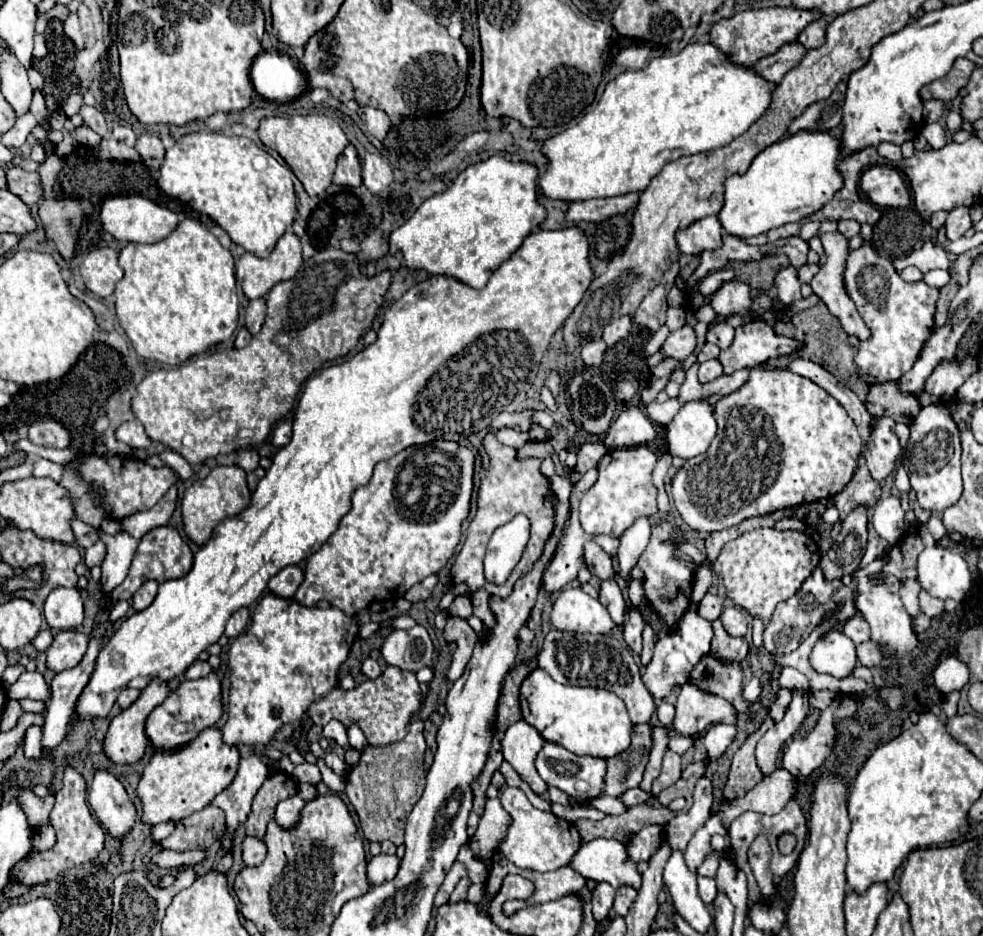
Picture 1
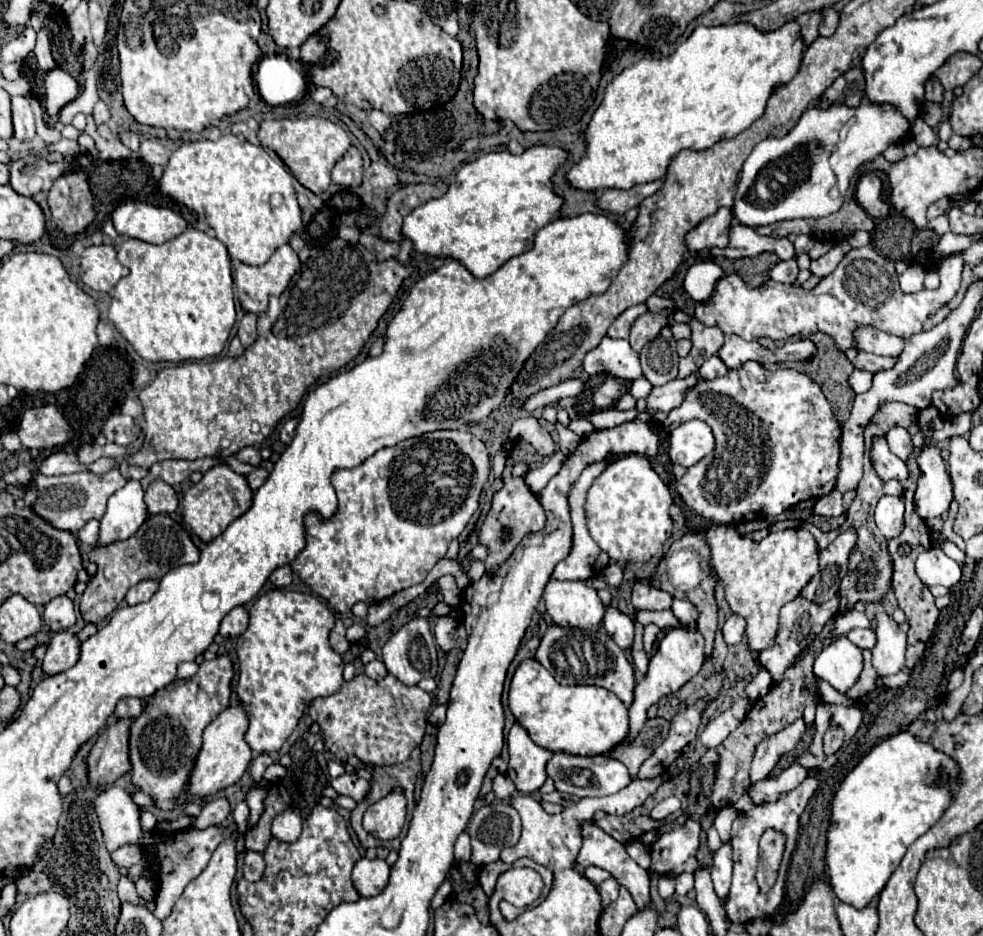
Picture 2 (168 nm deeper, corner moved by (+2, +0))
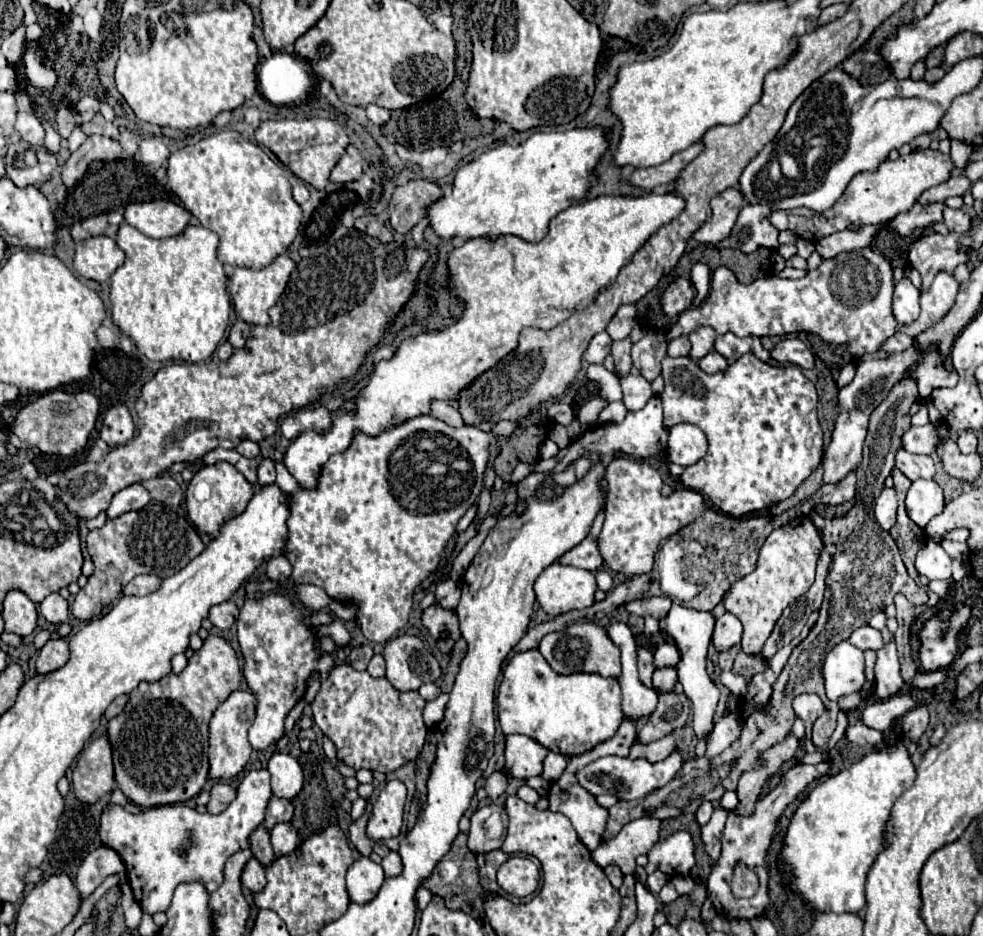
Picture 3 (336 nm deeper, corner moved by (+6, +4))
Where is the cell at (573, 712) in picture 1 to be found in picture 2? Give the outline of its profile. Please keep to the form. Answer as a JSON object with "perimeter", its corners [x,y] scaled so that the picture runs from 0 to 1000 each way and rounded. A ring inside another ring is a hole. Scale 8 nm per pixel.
{"perimeter":[[[531,705],[517,739],[517,754],[539,788],[560,803],[610,808],[639,786],[639,756],[610,733],[572,733],[545,705]]]}

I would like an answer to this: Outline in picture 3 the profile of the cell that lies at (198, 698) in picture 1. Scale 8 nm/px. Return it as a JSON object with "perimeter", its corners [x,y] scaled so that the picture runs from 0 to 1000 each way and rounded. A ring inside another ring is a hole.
{"perimeter":[[[212,679],[205,688],[203,694],[199,694],[193,703],[191,703],[191,712],[183,718],[183,720],[177,720],[177,722],[167,722],[165,726],[161,729],[144,729],[140,731],[140,735],[136,735],[132,739],[132,748],[130,752],[126,754],[126,759],[114,767],[110,771],[110,791],[112,791],[112,797],[114,797],[114,812],[116,812],[116,833],[120,838],[120,842],[126,846],[126,850],[136,857],[138,861],[144,861],[144,863],[155,863],[155,861],[167,861],[167,859],[181,859],[181,857],[189,857],[193,853],[197,853],[199,848],[203,848],[205,840],[210,838],[212,833],[212,774],[214,774],[214,767],[218,763],[218,759],[234,744],[234,739],[242,737],[244,735],[244,729],[246,729],[246,718],[244,718],[244,707],[242,707],[242,701],[238,697],[238,692],[228,684],[228,682],[222,682],[222,679]]]}

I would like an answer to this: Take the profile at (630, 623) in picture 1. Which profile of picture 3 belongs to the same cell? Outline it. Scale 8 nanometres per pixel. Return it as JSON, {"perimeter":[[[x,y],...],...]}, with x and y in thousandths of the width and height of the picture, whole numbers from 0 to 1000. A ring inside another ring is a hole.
{"perimeter":[[[657,692],[649,694],[649,716],[651,716],[653,731],[661,735],[663,733],[663,718],[665,718],[665,701]]]}

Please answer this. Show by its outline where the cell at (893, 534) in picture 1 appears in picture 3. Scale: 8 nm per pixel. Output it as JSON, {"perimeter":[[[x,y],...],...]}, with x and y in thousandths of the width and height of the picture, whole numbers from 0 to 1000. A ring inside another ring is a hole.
{"perimeter":[[[899,521],[889,541],[891,556],[899,566],[905,566],[911,560],[911,543],[914,543],[914,536],[911,536],[909,521]]]}

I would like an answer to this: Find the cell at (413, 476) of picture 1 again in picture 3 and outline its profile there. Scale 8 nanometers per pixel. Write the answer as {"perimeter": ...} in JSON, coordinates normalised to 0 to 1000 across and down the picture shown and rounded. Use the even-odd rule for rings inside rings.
{"perimeter":[[[433,442],[433,444],[417,447],[417,449],[413,449],[413,451],[409,451],[409,453],[401,455],[397,459],[387,462],[385,466],[374,466],[370,462],[364,462],[350,483],[336,487],[336,491],[328,498],[326,509],[323,509],[323,517],[317,524],[307,521],[301,515],[301,511],[289,500],[289,496],[283,494],[281,496],[281,504],[283,504],[281,519],[293,532],[293,541],[295,541],[295,551],[293,551],[293,558],[291,558],[291,562],[293,562],[293,581],[291,581],[291,592],[289,594],[295,598],[295,603],[299,607],[297,620],[301,624],[326,626],[338,641],[360,645],[364,650],[364,669],[370,675],[370,679],[376,686],[395,686],[399,679],[405,677],[405,673],[409,673],[413,669],[415,656],[419,652],[419,637],[421,637],[423,626],[427,626],[427,622],[431,618],[435,618],[435,613],[439,613],[446,607],[446,603],[448,603],[448,598],[452,594],[454,581],[458,579],[458,575],[464,568],[466,556],[474,549],[478,538],[482,538],[486,534],[486,528],[490,526],[490,509],[492,509],[492,502],[494,502],[494,496],[496,496],[496,487],[498,487],[498,474],[505,470],[507,464],[521,464],[525,457],[527,457],[527,453],[517,451],[517,449],[515,451],[507,451],[496,462],[492,462],[488,457],[482,457],[482,455],[460,457],[454,451]]]}

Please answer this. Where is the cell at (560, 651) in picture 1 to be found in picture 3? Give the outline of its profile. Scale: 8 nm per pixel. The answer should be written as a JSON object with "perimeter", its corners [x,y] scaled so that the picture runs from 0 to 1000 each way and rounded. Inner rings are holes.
{"perimeter":[[[586,665],[570,675],[560,675],[551,682],[547,694],[555,701],[555,705],[568,720],[606,718],[612,722],[631,722],[631,694],[621,684],[619,675],[606,665]]]}

